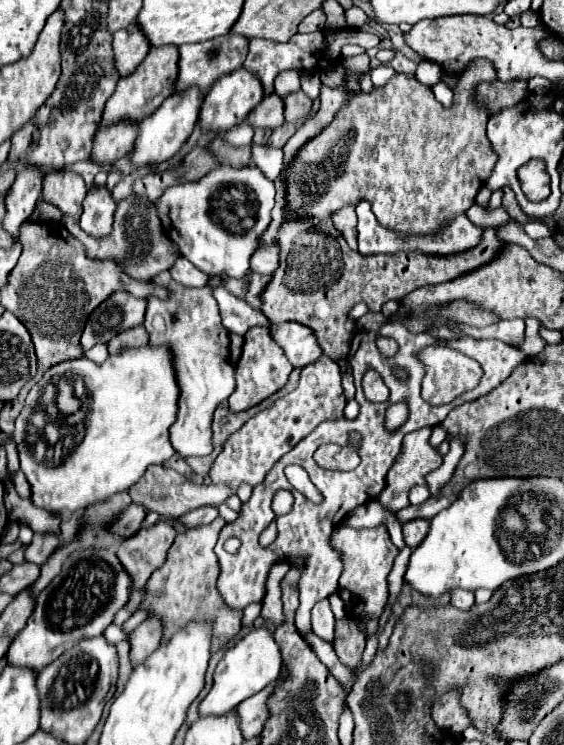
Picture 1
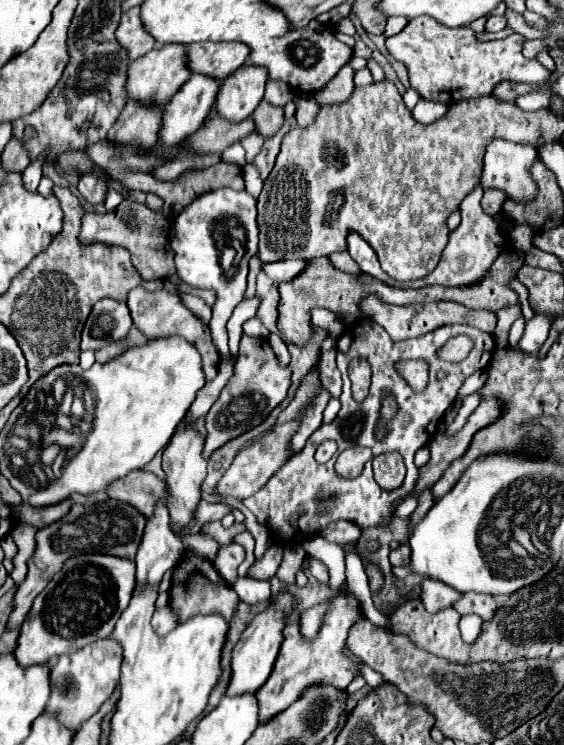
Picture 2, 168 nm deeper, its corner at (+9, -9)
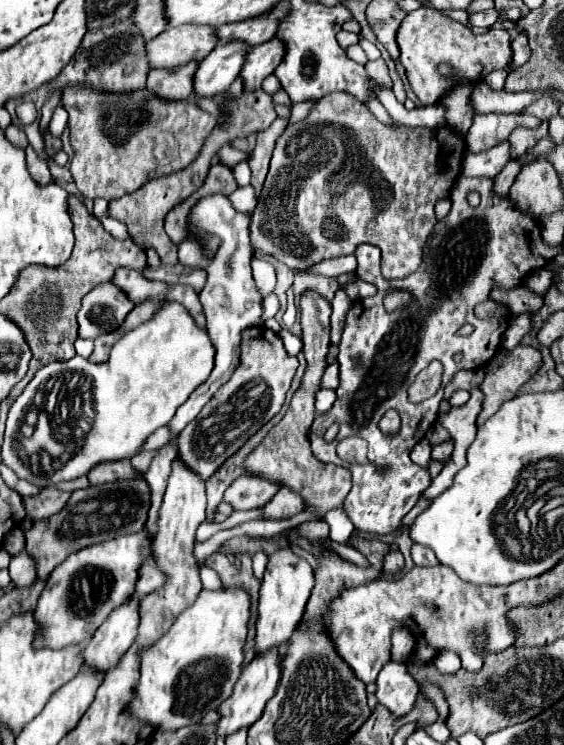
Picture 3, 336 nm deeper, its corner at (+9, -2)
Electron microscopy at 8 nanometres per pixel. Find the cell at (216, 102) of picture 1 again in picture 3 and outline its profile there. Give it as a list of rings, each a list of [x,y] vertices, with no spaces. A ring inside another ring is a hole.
[[[271,39],[267,43],[261,43],[245,55],[245,63],[241,67],[239,77],[243,79],[243,91],[251,93],[257,91],[267,75],[275,71],[275,67],[281,63],[285,49],[279,39]]]

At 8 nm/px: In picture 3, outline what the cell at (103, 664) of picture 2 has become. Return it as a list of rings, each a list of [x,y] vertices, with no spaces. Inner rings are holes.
[[[131,595],[119,609],[109,615],[109,619],[97,629],[97,633],[93,633],[89,643],[83,647],[83,665],[103,675],[115,669],[123,653],[137,639],[137,625],[139,599]]]

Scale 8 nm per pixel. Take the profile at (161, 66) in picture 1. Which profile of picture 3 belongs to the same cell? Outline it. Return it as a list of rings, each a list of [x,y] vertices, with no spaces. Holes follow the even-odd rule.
[[[181,25],[167,27],[161,35],[147,41],[147,61],[151,69],[175,69],[177,65],[187,65],[189,61],[205,59],[213,47],[217,45],[217,37],[213,35],[213,27],[201,25]]]

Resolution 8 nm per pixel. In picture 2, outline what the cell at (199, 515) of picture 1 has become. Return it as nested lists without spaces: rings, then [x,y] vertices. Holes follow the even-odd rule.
[[[201,502],[201,508],[197,508],[197,520],[199,524],[205,524],[205,522],[215,522],[215,520],[221,520],[225,514],[229,514],[233,510],[233,506],[229,504],[209,504],[209,502]]]

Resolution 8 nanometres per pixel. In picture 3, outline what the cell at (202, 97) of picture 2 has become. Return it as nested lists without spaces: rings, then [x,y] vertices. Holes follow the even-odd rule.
[[[219,43],[201,63],[193,75],[193,95],[195,97],[215,97],[225,93],[229,85],[237,79],[241,65],[245,61],[247,47],[243,43]]]

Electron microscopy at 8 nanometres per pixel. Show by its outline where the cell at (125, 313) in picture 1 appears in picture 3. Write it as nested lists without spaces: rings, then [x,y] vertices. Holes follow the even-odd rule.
[[[113,283],[97,285],[83,297],[83,307],[77,313],[79,337],[97,339],[99,335],[117,329],[135,305]]]

